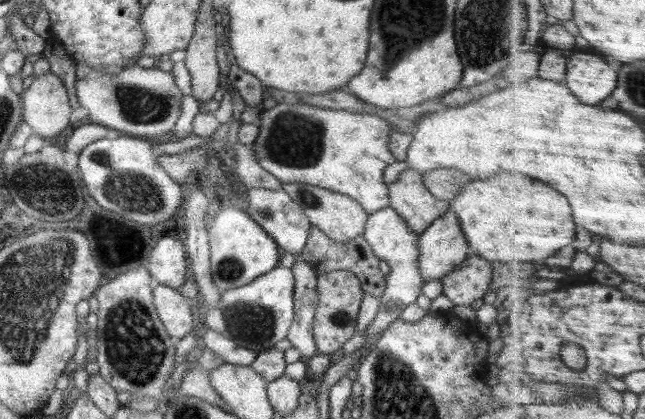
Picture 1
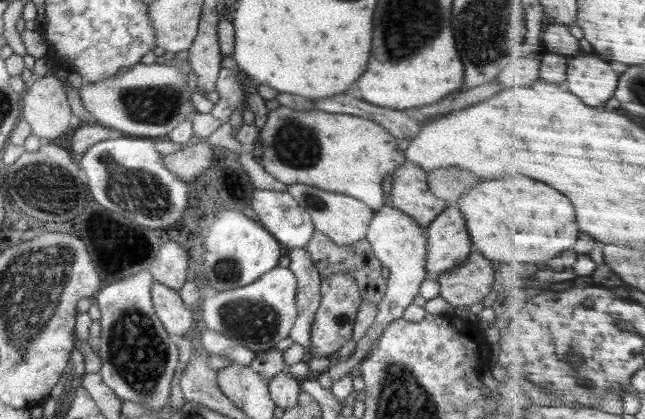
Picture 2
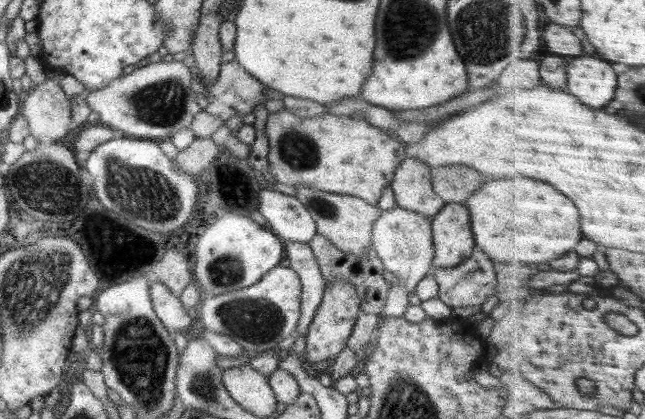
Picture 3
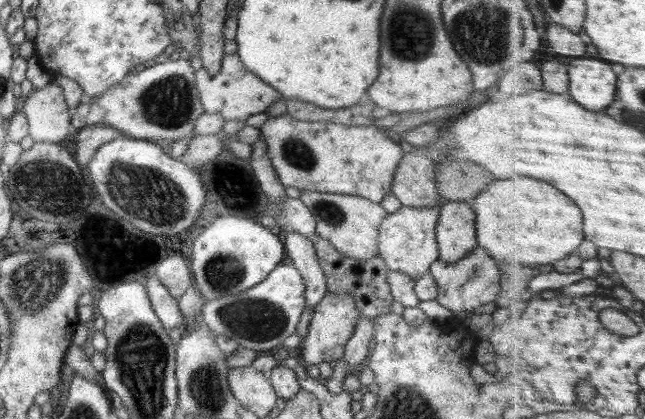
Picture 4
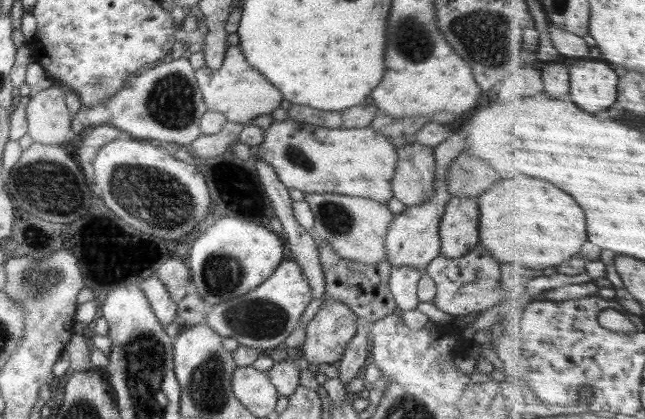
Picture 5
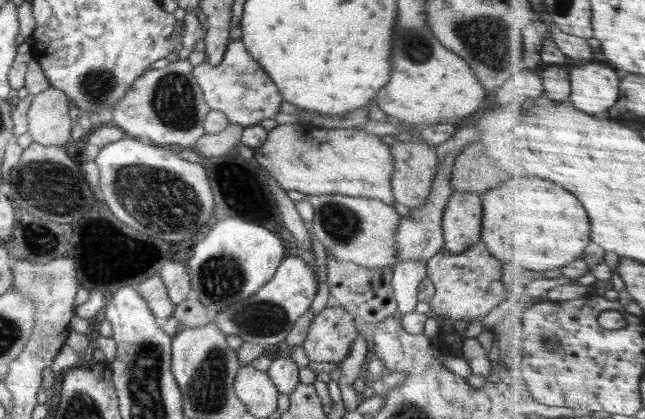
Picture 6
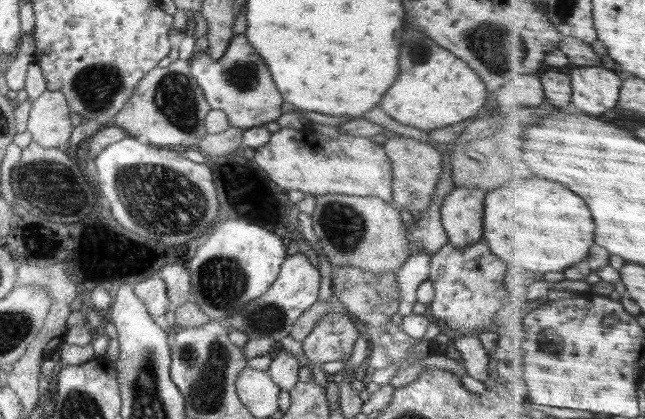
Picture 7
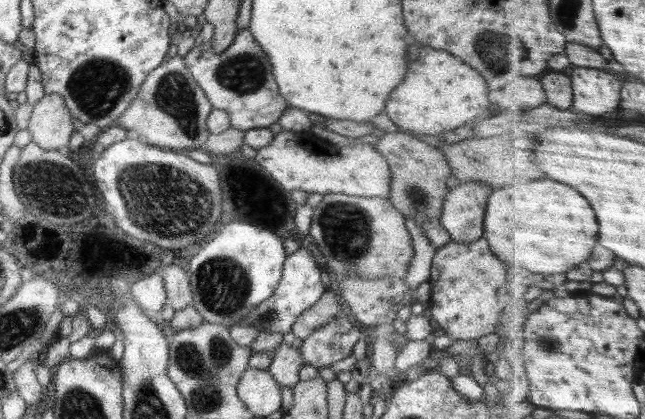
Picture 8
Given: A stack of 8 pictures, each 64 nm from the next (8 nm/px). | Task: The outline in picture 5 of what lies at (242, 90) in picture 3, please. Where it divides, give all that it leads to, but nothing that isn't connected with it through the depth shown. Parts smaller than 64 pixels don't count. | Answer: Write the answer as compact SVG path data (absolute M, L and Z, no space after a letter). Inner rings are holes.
M227 46L222 66L218 70L209 69L204 65L194 72L198 90L202 94L204 104L210 112L221 112L227 121L251 124L252 120L262 114L272 114L272 111L280 107L283 94L264 78L257 70L254 70L246 59L240 46Z

